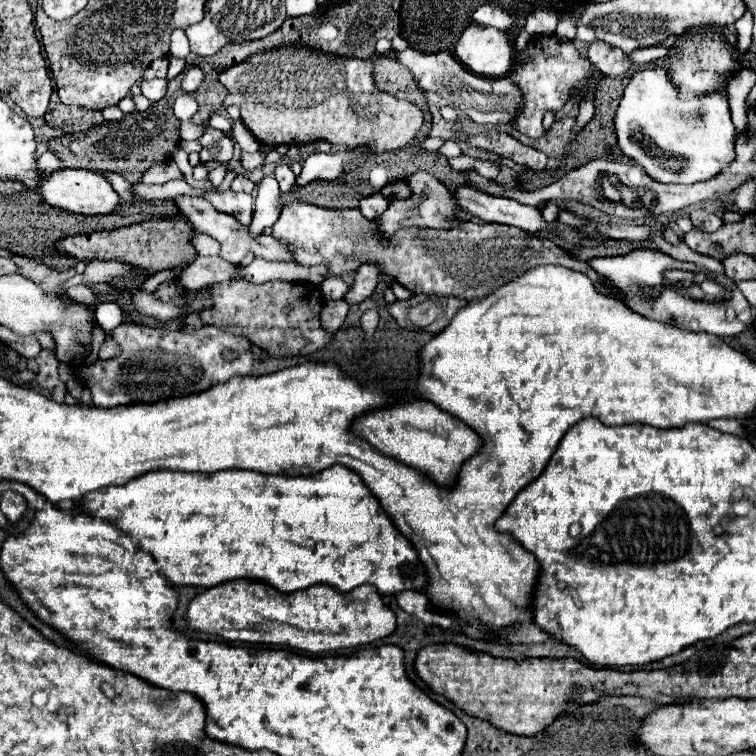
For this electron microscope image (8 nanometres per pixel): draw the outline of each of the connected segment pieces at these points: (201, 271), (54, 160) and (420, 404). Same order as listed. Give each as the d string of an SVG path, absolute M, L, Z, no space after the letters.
M198 256L180 276L178 282L184 288L190 290L200 290L206 286L212 286L216 282L230 282L234 280L236 272L234 272L234 264L226 262L220 256Z
M48 150L48 152L44 152L40 156L40 168L42 168L42 172L52 172L58 166L60 166L60 158L54 152Z
M424 400L392 404L382 410L368 412L354 422L354 432L382 454L432 476L440 486L452 486L462 462L482 446L480 436L472 432L472 428L460 424L458 418L434 408L434 404Z

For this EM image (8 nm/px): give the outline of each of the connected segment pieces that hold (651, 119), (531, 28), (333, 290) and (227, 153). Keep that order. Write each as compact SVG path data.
M657 67L634 73L630 78L630 84L624 90L624 96L620 100L620 106L614 118L618 146L624 156L640 164L646 170L646 174L658 182L694 184L694 182L714 178L724 168L728 168L730 162L736 158L736 152L734 152L736 128L730 120L726 94L716 90L704 96L678 98L677 93L678 86L669 80L664 68Z
M537 7L527 17L524 28L530 35L552 34L558 22L559 19L555 10Z
M328 276L328 280L322 282L322 294L324 300L340 300L348 292L348 284L340 276Z
M208 128L204 132L204 136L200 138L200 144L202 144L202 152L200 152L202 162L222 162L222 164L228 164L232 160L234 144L232 144L232 140L224 132Z

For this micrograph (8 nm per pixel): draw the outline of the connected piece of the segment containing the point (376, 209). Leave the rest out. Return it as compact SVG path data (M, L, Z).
M372 194L372 196L366 196L360 200L360 212L364 218L368 220L374 220L378 218L384 210L388 208L388 200L382 196L382 194Z

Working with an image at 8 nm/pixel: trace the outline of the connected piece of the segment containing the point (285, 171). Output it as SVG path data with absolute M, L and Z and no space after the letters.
M278 166L276 172L274 172L274 176L276 176L278 184L280 184L280 192L288 192L288 190L292 190L294 184L296 184L296 176L294 176L294 172L290 170L290 166Z

